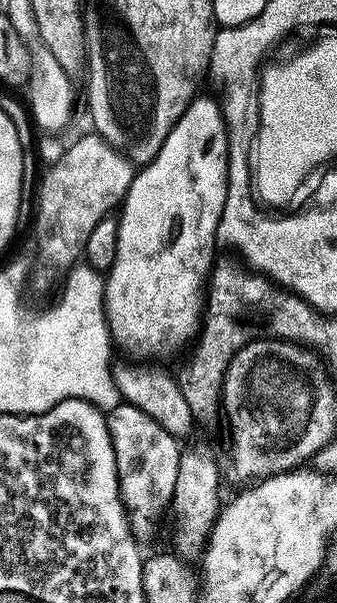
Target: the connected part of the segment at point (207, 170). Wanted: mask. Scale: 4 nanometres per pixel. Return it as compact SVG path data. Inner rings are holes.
M197 98L178 118L178 122L170 130L166 142L162 142L162 150L150 163L143 165L133 175L132 185L123 198L122 207L118 212L118 254L114 258L114 266L108 269L104 281L104 317L108 319L108 332L111 334L115 347L132 356L137 356L137 361L148 362L151 356L172 356L180 352L184 347L195 341L204 315L206 303L206 285L210 279L210 273L217 259L216 227L222 218L222 206L226 202L226 190L228 189L228 125L225 121L221 105L212 100Z

